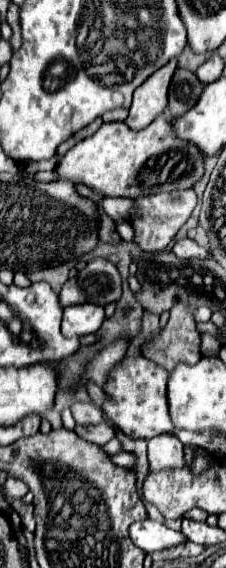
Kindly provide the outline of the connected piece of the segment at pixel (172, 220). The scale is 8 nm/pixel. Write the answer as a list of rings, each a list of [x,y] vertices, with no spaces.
[[[186,188],[186,190],[150,194],[138,198],[136,206],[142,212],[140,218],[132,220],[132,226],[136,230],[136,242],[142,246],[142,250],[162,250],[168,246],[168,242],[176,236],[176,232],[184,226],[184,222],[190,218],[192,210],[196,208],[196,192],[194,188]]]

